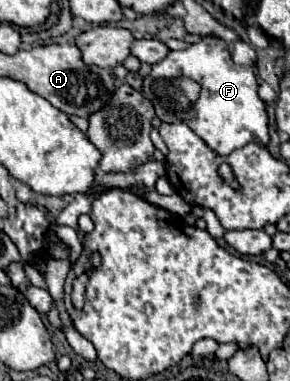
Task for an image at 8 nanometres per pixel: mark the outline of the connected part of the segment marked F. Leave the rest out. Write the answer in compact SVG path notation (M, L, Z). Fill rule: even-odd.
M206 36L204 40L188 46L186 50L168 52L168 56L152 66L152 72L142 84L144 96L152 102L156 116L162 122L184 122L194 130L210 150L218 156L232 154L236 148L258 142L268 142L268 114L264 102L258 98L256 74L250 66L238 66L230 58L230 50L224 40ZM174 78L192 78L202 84L202 94L198 102L188 102L182 92L168 92L168 84Z

